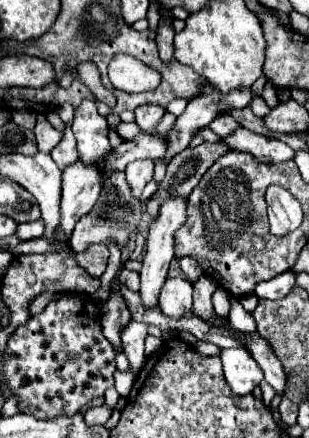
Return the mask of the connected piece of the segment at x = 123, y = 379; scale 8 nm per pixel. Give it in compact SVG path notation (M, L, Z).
M117 370L113 376L115 376L115 388L117 388L119 396L125 398L125 396L129 394L133 382L135 382L135 374L133 374L131 370L125 370L125 372L119 372L119 370Z

